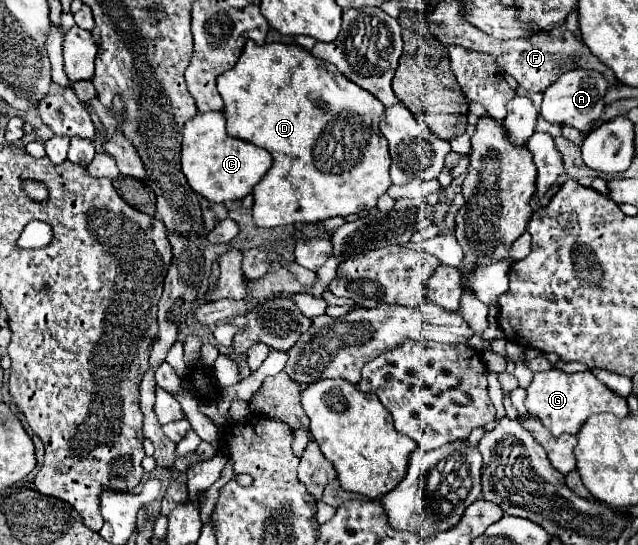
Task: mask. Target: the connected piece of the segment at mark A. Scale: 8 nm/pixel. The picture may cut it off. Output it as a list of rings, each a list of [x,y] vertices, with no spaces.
[[[588,70],[566,72],[558,78],[558,82],[554,82],[552,86],[546,88],[540,116],[552,124],[572,126],[580,132],[590,132],[594,122],[602,118],[602,110],[606,106],[604,104],[606,90],[608,90],[608,82],[598,72],[588,72]]]

